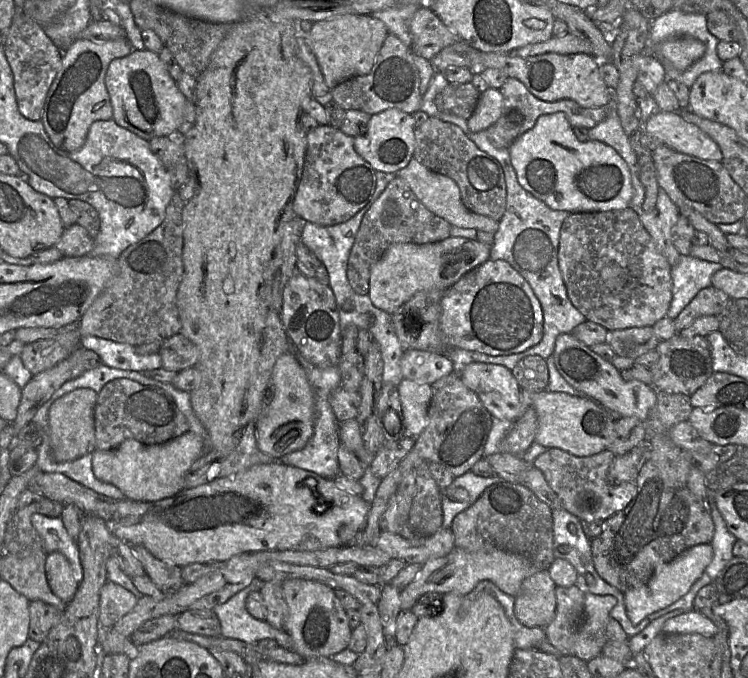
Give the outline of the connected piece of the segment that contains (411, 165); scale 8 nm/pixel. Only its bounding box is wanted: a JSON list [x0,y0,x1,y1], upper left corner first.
[396,158,499,234]

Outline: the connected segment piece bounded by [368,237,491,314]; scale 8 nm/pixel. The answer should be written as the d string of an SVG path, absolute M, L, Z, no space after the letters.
M461 237L422 245L392 244L370 268L368 296L375 307L393 314L418 292L447 290L466 273L488 261L490 250L488 244Z

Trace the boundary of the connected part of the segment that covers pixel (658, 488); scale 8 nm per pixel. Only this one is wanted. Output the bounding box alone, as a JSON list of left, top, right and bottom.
[591,458,715,593]

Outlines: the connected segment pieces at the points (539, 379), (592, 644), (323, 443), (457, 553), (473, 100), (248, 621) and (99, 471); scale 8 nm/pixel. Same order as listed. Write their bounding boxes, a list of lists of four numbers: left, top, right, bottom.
[[511,355,549,393],[574,593,615,662],[278,400,341,479],[400,547,539,609],[435,82,480,120],[213,581,292,650],[92,431,205,503]]

